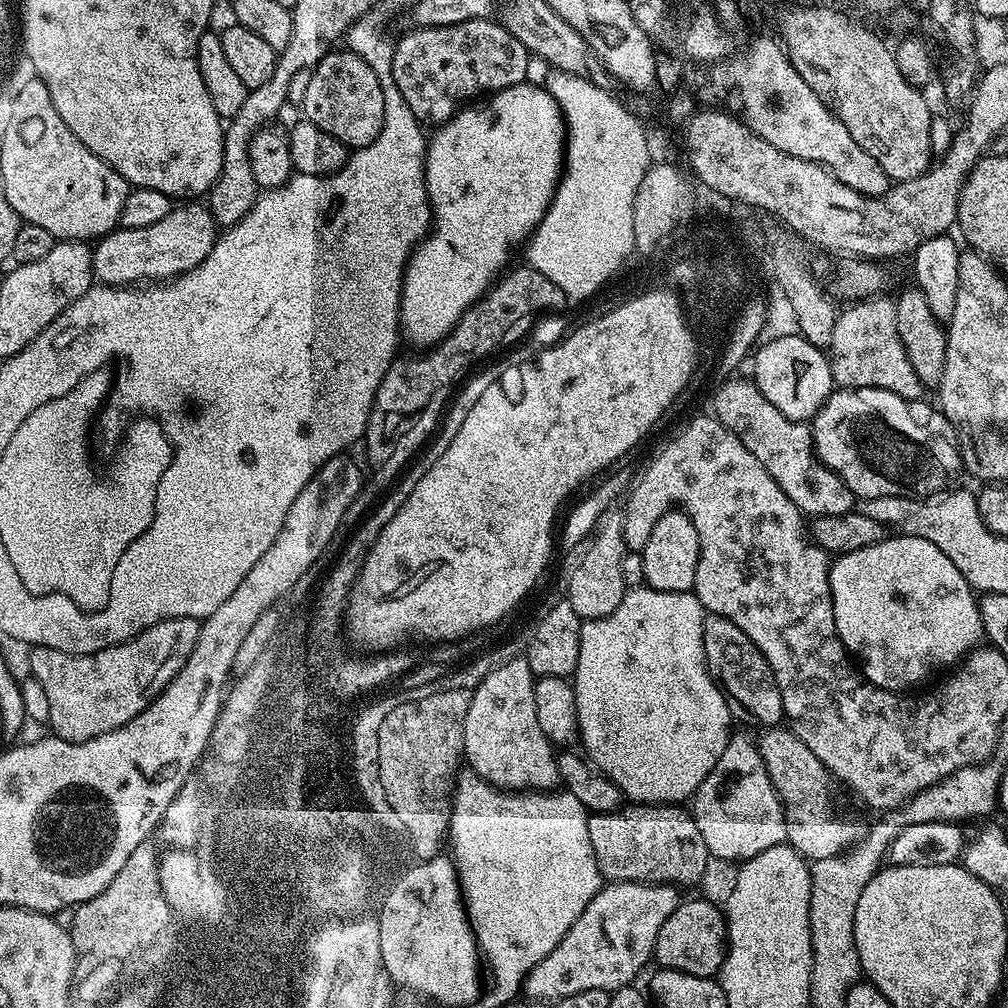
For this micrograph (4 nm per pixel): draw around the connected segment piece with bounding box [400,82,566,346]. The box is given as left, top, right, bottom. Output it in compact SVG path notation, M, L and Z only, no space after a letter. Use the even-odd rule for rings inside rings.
M525 82L504 88L489 100L492 101L482 105L480 109L468 108L472 106L461 107L459 112L441 127L444 129L433 140L431 137L426 144L424 184L428 187L428 207L432 209L432 223L428 235L420 241L418 247L408 257L404 270L404 286L400 290L400 326L403 335L405 337L408 335L416 344L428 344L427 346L439 344L456 327L464 311L484 299L488 289L509 267L508 255L520 243L521 247L531 237L536 227L542 222L542 218L548 213L548 207L552 205L552 198L562 180L562 169L566 164L566 123L560 105L555 97L549 94L548 89L543 86L535 88L532 82Z

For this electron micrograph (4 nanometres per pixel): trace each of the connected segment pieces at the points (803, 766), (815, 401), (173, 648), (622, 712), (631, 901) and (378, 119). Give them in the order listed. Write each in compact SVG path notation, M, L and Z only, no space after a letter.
M772 726L758 739L762 762L769 774L773 790L781 802L785 816L785 841L805 860L811 862L839 856L857 839L858 833L832 810L828 794L830 773L799 738L783 727Z
M800 334L760 344L755 349L750 364L751 362L750 376L758 390L762 390L767 400L773 406L778 406L778 410L782 410L782 414L791 420L811 421L834 391L829 357Z
M170 618L158 622L154 626L150 626L145 632L137 634L133 640L127 640L121 644L115 644L109 648L98 650L89 656L71 656L62 650L50 650L49 648L33 647L32 652L28 656L28 664L32 667L30 672L31 679L42 682L42 690L46 690L46 699L50 702L50 718L47 723L53 728L55 735L62 740L69 740L71 744L81 744L87 740L98 738L102 734L106 734L110 730L118 730L122 726L126 726L126 722L130 722L134 718L138 718L138 714L142 714L142 710L146 710L146 706L150 706L162 694L162 690L167 686L173 678L178 674L178 670L182 670L182 666L186 666L186 658L190 658L190 654L194 650L194 646L198 642L198 630L200 629L201 621L194 618Z
M647 586L633 587L636 596L636 632L628 632L628 640L620 640L620 648L616 648L616 668L620 672L612 672L612 700L596 700L596 688L592 688L592 700L588 700L588 720L584 720L584 700L576 700L576 717L580 723L579 739L584 740L587 759L601 773L607 776L620 788L629 801L638 804L671 804L679 805L680 800L692 798L703 782L703 779L714 769L718 758L726 750L732 728L733 709L720 687L708 672L708 664L704 661L704 607L700 604L700 597L695 591L691 592L663 592Z
M621 880L619 882L608 882L600 889L600 893L582 910L578 922L566 930L562 942L554 946L534 970L524 979L522 985L523 995L532 1000L549 1000L555 1002L564 1000L567 996L582 994L590 990L602 990L609 994L618 988L629 987L632 980L644 967L648 960L653 959L658 930L662 930L662 922L674 914L674 910L682 903L682 896L676 892L672 884L640 884L637 880Z
M347 50L327 52L316 63L316 67L311 69L311 73L310 86L306 90L306 98L302 105L303 119L310 121L322 130L326 130L326 134L338 138L338 142L342 142L344 147L349 150L370 146L370 138L378 138L380 133L378 126L382 126L384 121L382 86L378 82L378 74L374 74L374 70L370 70L370 66L366 66L366 62L362 62L360 56Z

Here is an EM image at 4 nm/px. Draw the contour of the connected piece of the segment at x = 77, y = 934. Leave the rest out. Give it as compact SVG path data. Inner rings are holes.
M145 842L126 858L126 866L114 874L110 886L102 890L85 904L76 905L76 913L70 921L72 945L76 948L96 948L98 956L104 956L106 949L112 948L112 956L128 956L128 952L136 952L136 948L144 948L156 932L160 932L160 924L164 924L164 901L160 900L162 888L156 888L156 877L159 876L159 864L152 863L158 856L157 849L148 852L151 843Z

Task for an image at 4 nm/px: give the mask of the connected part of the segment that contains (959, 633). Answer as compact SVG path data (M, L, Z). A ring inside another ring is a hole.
M892 534L874 546L837 555L831 561L828 577L837 636L854 657L860 673L874 686L888 692L912 690L931 672L963 661L984 636L980 606L973 588L966 578L962 578L958 566L954 566L954 562L934 546L934 542L926 542L926 538Z

